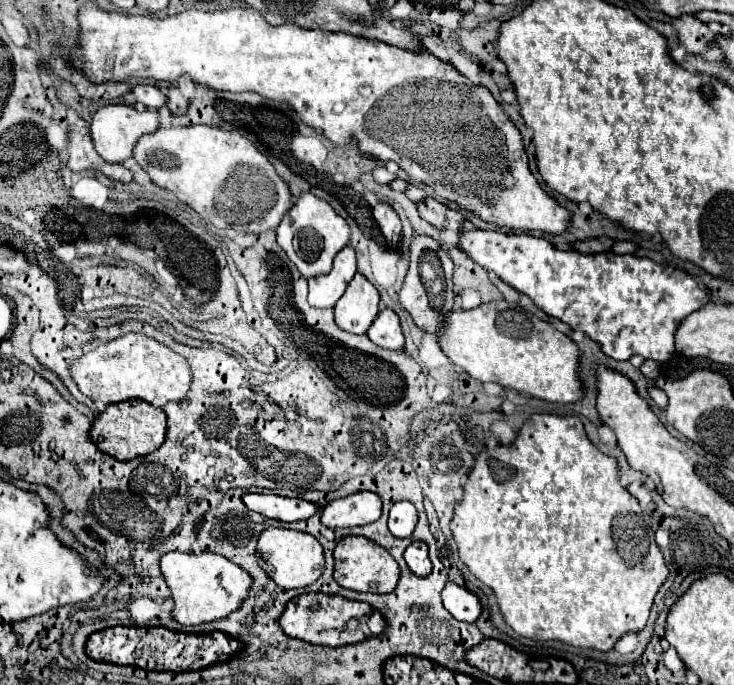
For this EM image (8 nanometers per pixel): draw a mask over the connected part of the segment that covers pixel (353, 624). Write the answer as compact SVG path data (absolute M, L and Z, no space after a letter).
M304 593L290 601L290 605L280 617L280 625L284 633L290 637L296 637L314 645L342 647L342 645L354 645L354 643L366 641L368 639L364 635L366 629L370 633L384 633L388 627L388 621L384 619L384 615L380 615L376 609L370 609L370 605L362 601L350 601L340 595L328 595L328 593Z

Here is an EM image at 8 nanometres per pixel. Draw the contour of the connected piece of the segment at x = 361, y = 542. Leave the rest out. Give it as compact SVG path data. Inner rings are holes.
M350 535L344 537L336 549L334 549L334 579L338 585L354 591L372 591L372 593L390 593L396 589L398 579L400 579L400 569L394 557L380 547L376 541L370 541L360 535Z

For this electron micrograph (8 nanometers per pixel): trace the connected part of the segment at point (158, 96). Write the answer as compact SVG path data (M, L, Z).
M134 85L132 93L134 93L138 105L148 107L152 111L156 111L158 107L162 107L166 103L166 95L154 85Z

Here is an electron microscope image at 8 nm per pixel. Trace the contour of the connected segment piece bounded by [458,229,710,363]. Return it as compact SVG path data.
M464 229L458 241L460 249L476 261L480 267L498 275L504 283L512 285L520 293L528 295L542 311L550 317L556 317L568 323L574 331L582 331L592 337L602 351L612 359L630 359L632 355L642 355L644 359L654 359L664 363L674 353L674 335L678 325L694 311L704 307L710 299L704 289L696 283L696 279L672 265L660 265L648 257L638 255L618 255L618 253L600 253L600 255L584 255L574 249L560 251L552 247L546 239L538 239L532 235L516 235L516 233L500 233L500 231L480 231L480 229Z

